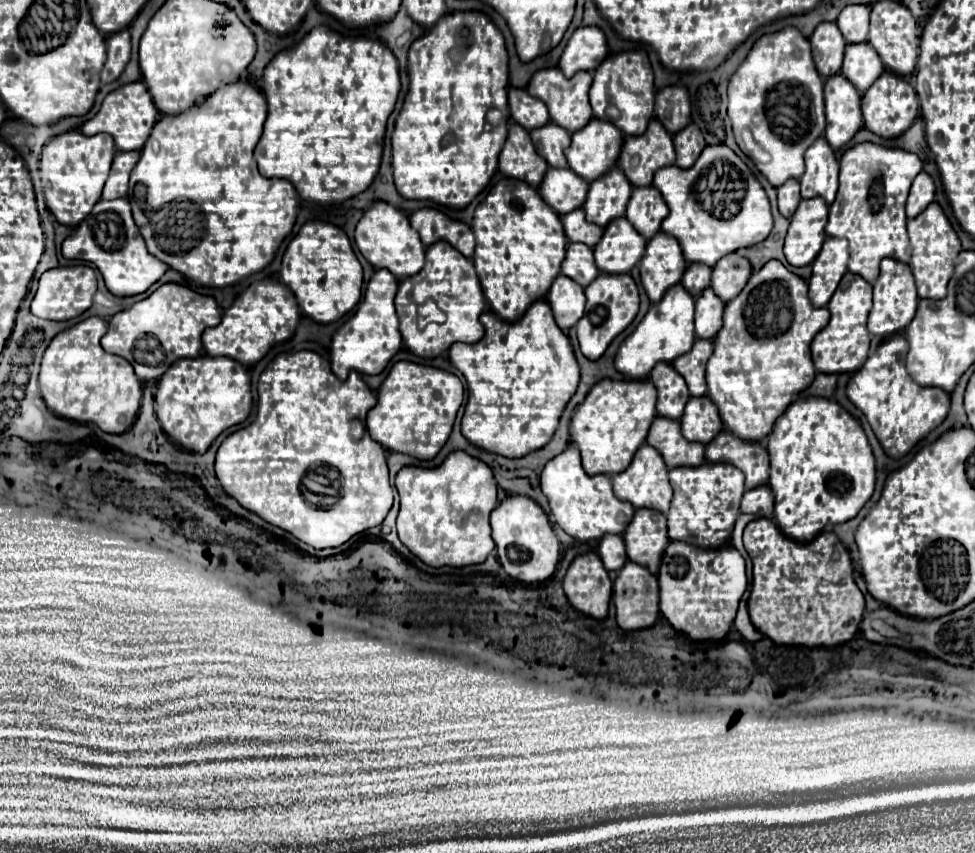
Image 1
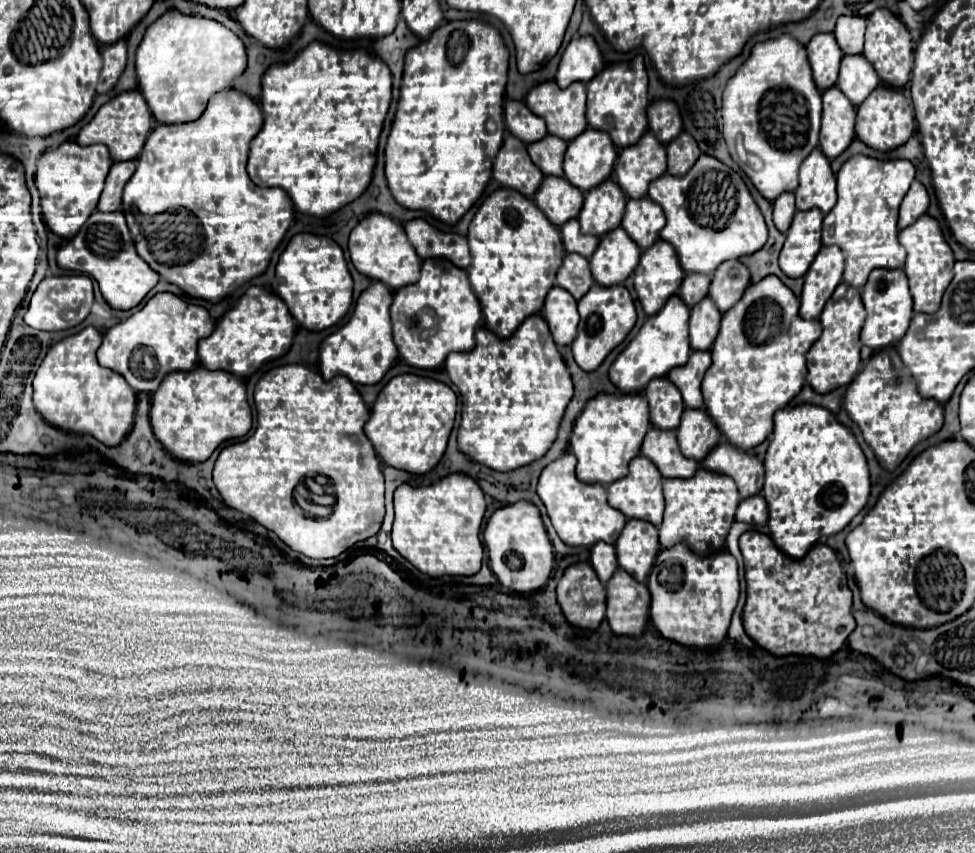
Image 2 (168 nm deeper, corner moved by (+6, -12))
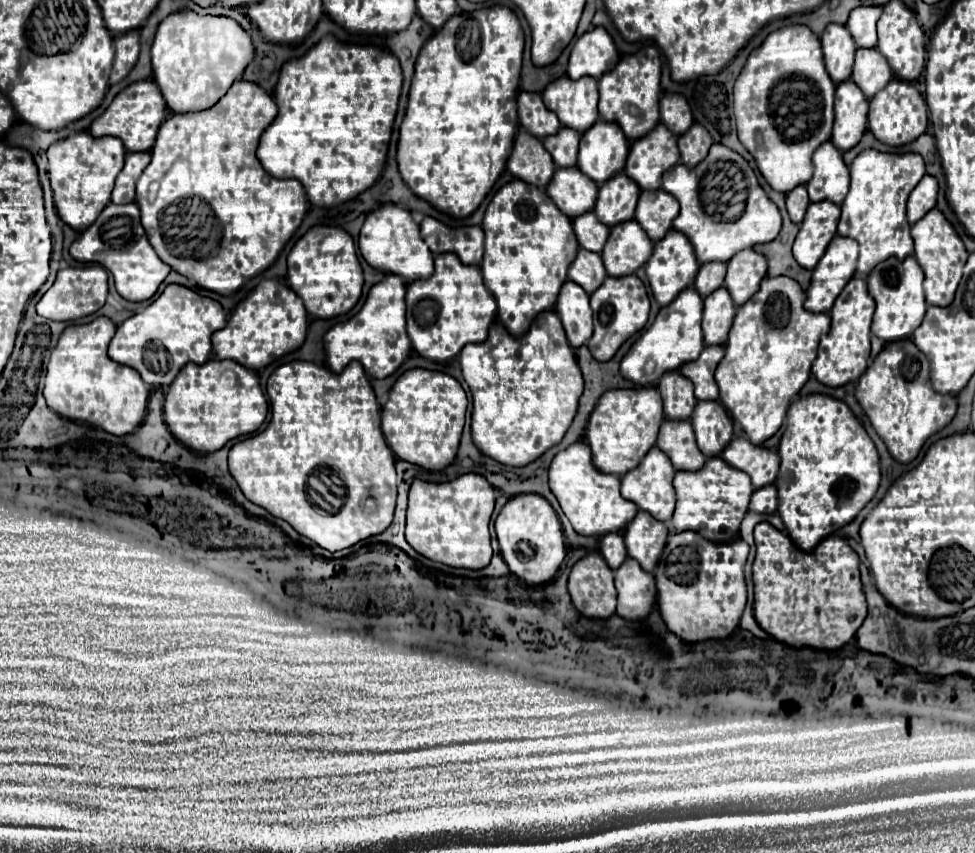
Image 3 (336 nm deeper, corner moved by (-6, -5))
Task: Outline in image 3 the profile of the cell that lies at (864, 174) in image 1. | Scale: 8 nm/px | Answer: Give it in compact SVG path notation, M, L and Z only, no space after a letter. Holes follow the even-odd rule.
M876 149L862 151L850 165L850 191L842 203L838 235L854 237L860 245L858 271L868 275L888 257L906 259L914 253L910 223L906 219L906 201L918 181L926 175L924 159L918 153L880 153Z

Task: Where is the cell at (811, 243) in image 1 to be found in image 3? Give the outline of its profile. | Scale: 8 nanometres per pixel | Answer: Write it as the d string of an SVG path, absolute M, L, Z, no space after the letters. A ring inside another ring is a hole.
M832 201L810 203L806 217L794 241L794 259L804 269L814 269L824 255L828 243L836 235L836 225L840 219L840 207Z

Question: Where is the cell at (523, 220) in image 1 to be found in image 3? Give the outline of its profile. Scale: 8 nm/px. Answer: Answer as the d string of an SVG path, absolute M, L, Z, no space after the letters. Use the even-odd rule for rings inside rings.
M516 179L504 185L492 197L484 213L482 229L486 233L486 251L484 251L484 261L480 265L484 283L498 303L498 319L514 337L520 337L528 331L532 319L540 311L550 309L556 303L558 291L566 281L568 267L574 261L574 255L578 253L578 241L572 229L572 221L566 215L562 215L558 207L554 207L554 201L546 195L544 189L530 187L528 183Z

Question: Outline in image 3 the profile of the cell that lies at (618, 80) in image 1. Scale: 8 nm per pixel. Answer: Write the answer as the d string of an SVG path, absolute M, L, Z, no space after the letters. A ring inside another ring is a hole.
M638 51L634 55L624 57L612 71L600 77L598 89L600 89L600 103L598 103L600 117L604 121L618 123L630 141L640 139L658 125L660 121L660 113L658 113L660 57L658 55L650 59L644 51Z

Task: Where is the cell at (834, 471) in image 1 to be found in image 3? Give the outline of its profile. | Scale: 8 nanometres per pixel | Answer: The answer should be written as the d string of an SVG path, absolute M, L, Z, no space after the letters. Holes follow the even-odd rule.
M808 395L790 405L778 455L782 459L776 479L778 515L802 551L812 551L834 525L848 525L880 485L878 451L872 439L848 405L828 395Z

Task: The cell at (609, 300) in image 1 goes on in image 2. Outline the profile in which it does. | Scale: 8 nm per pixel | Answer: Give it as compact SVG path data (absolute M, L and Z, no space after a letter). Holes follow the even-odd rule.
M594 284L588 290L588 294L584 294L584 298L578 302L578 312L580 312L580 326L578 326L578 336L572 342L572 352L574 352L576 364L582 370L592 372L634 328L636 308L630 292L622 284L618 286Z

